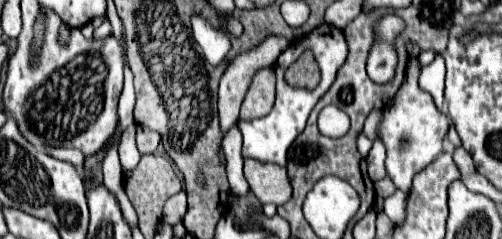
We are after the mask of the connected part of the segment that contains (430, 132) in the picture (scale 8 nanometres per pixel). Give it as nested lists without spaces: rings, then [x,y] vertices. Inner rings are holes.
[[[410,58],[404,84],[400,86],[394,100],[384,108],[384,120],[378,130],[378,138],[380,140],[384,138],[386,146],[386,170],[392,172],[392,182],[402,192],[410,192],[412,178],[444,150],[442,140],[448,134],[450,126],[446,114],[442,114],[434,106],[432,96],[418,86],[418,72],[420,72],[418,60]]]

